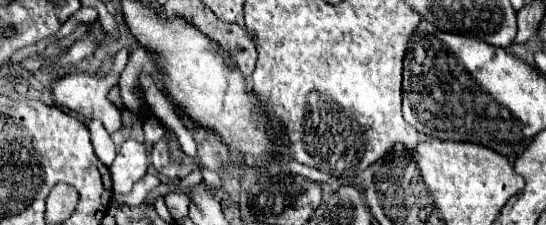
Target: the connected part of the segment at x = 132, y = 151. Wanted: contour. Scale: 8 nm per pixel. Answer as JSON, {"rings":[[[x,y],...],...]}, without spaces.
{"rings":[[[127,140],[109,168],[113,180],[113,192],[129,194],[133,184],[145,176],[147,166],[149,166],[149,156],[145,152],[145,146],[135,140]]]}

